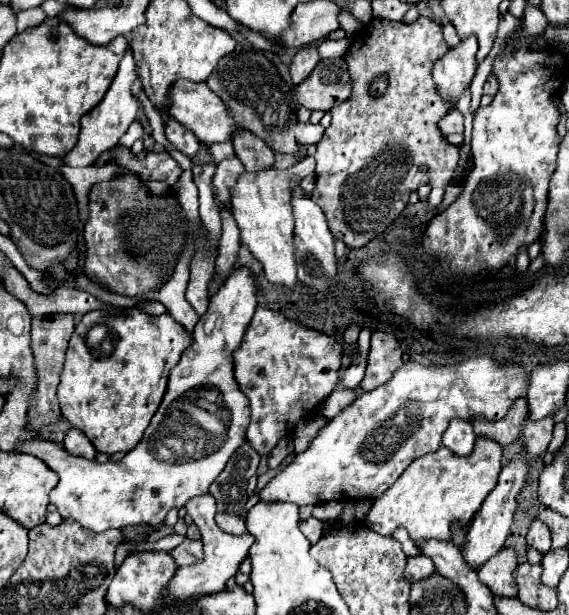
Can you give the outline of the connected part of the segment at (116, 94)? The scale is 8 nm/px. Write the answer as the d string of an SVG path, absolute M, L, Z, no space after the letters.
M128 50L126 56L120 62L118 74L116 74L112 86L108 88L106 96L102 98L102 102L96 108L92 108L92 112L88 112L88 114L82 116L82 128L80 128L78 142L76 142L76 146L68 154L62 156L62 162L66 166L80 166L80 168L92 166L96 162L96 158L104 150L110 150L110 148L114 148L118 144L118 140L124 136L124 132L128 130L128 126L136 120L138 102L136 102L136 98L130 92L130 86L132 86L134 80L136 80L136 62L132 58L132 52Z

